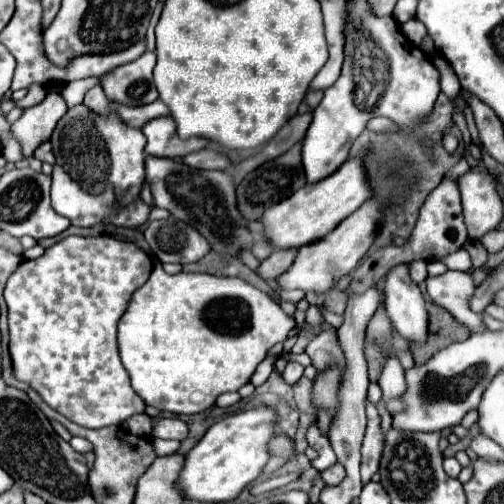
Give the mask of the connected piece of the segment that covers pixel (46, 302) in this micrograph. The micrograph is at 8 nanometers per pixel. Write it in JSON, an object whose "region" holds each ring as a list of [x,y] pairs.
{"region":[[[68,236],[46,248],[40,258],[22,260],[4,288],[10,330],[8,352],[14,378],[26,382],[50,408],[84,428],[118,426],[130,416],[144,412],[146,404],[132,390],[128,372],[118,356],[116,324],[124,314],[132,292],[150,278],[150,272],[152,262],[144,250],[112,236]]]}

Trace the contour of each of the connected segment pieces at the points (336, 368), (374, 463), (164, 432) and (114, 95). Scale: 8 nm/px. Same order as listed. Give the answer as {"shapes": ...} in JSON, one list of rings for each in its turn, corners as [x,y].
{"shapes":[[[[320,332],[306,348],[312,366],[318,370],[314,382],[312,398],[318,408],[328,408],[336,412],[336,384],[340,384],[340,374],[344,370],[344,356],[336,342],[336,332]]],[[[366,400],[366,414],[368,414],[368,428],[362,442],[362,484],[368,484],[370,478],[378,472],[378,462],[384,448],[384,436],[380,432],[380,416],[370,400]]],[[[162,418],[156,422],[152,430],[154,438],[170,438],[170,440],[184,440],[188,436],[188,424],[180,418]]],[[[146,50],[138,60],[124,64],[102,76],[100,86],[112,102],[124,106],[144,106],[158,98],[152,70],[156,66],[156,54]]]]}

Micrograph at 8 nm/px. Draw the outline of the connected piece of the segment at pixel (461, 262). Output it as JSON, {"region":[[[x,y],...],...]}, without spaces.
{"region":[[[460,248],[456,252],[453,252],[442,259],[442,262],[446,264],[450,270],[459,270],[467,272],[472,266],[471,258],[468,252]]]}

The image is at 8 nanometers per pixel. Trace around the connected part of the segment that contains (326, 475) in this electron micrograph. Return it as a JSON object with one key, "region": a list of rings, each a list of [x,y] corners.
{"region":[[[334,464],[334,466],[330,466],[328,470],[320,472],[320,476],[322,476],[324,484],[330,482],[330,484],[326,484],[326,486],[334,486],[334,484],[338,484],[340,480],[344,480],[344,468],[342,468],[340,464]]]}

